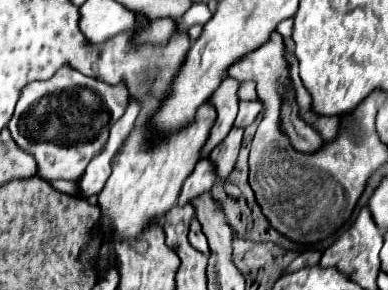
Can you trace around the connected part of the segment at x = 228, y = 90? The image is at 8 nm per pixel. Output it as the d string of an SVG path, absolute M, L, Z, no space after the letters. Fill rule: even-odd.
M227 76L221 82L221 86L217 88L217 92L211 96L211 104L215 106L219 116L215 120L215 126L211 128L209 140L205 142L205 146L201 150L201 156L209 156L213 146L217 146L227 136L227 132L231 130L231 126L235 122L235 116L237 116L237 104L239 104L237 90L239 90L239 84L241 84L239 80L233 80L233 78Z

